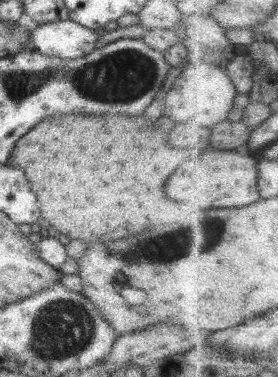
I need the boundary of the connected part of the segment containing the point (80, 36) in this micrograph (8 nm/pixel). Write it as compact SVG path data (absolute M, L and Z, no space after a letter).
M71 19L39 24L30 32L33 49L45 56L76 59L88 55L102 42L95 30L85 28Z

